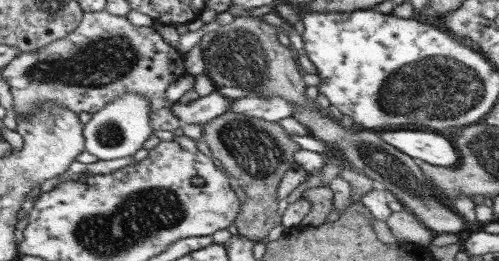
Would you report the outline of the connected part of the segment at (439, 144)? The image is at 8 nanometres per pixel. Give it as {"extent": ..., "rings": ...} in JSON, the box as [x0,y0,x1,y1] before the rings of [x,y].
{"extent":[379,131,459,168],"rings":[[[381,131],[379,135],[387,144],[416,161],[445,168],[453,168],[459,163],[458,152],[453,149],[450,140],[436,131]]]}

